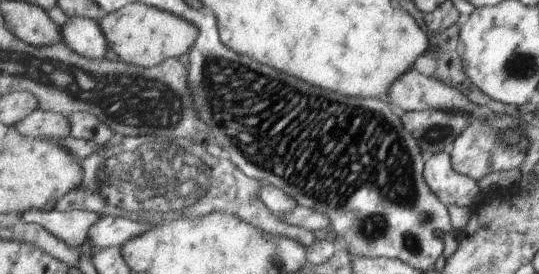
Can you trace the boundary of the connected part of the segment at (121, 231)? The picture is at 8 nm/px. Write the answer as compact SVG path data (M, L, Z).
M102 216L100 221L90 228L87 239L95 252L107 247L121 247L151 227L151 222L135 221L127 217Z

